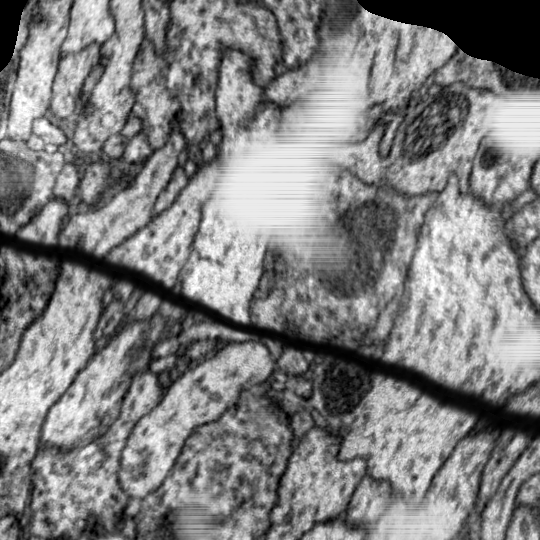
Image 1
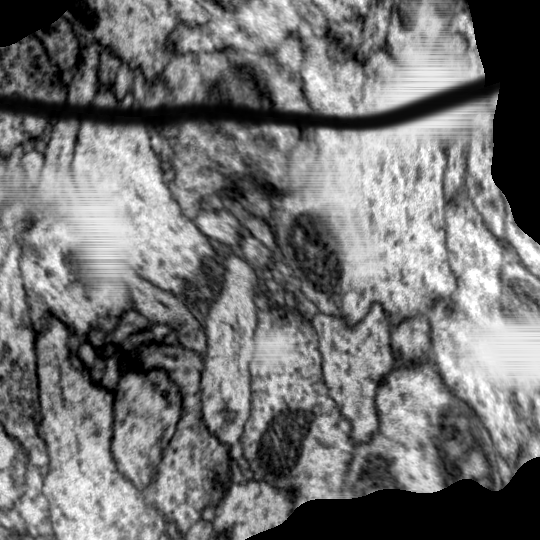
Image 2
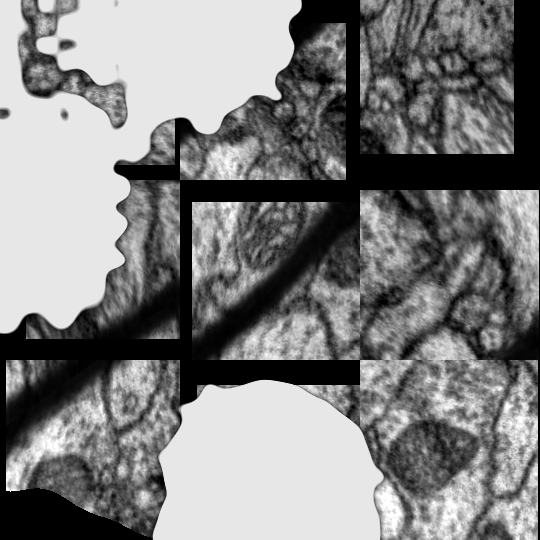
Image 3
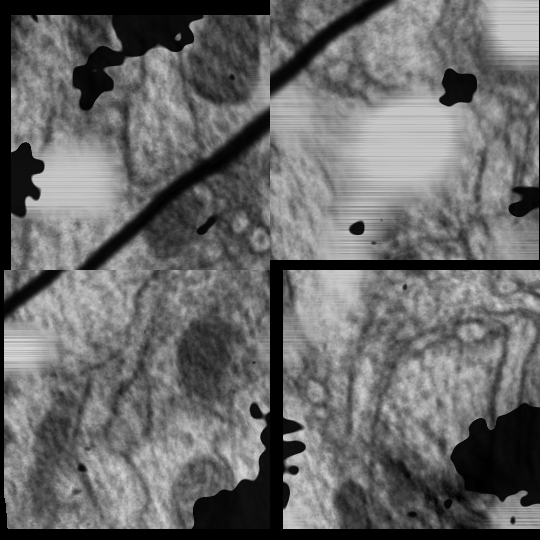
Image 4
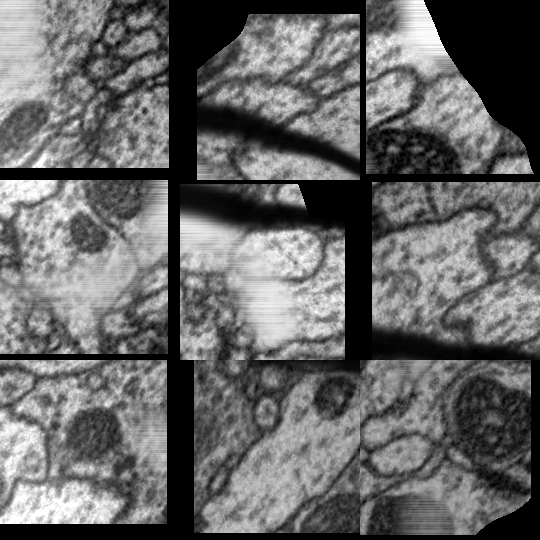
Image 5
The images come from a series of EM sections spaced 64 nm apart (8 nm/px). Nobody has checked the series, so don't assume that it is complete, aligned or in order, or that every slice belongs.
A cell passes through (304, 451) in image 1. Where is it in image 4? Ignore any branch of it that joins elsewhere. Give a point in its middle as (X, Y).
(160, 118)

